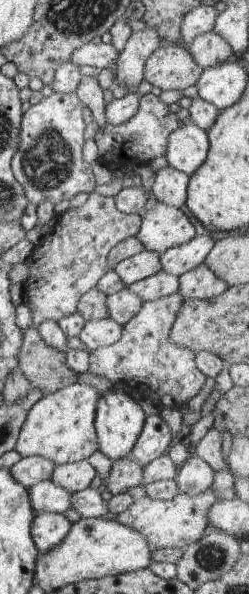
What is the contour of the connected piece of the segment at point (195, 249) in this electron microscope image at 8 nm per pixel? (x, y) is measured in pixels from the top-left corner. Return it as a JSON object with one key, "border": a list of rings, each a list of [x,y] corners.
{"border":[[[196,235],[186,244],[172,247],[160,255],[161,270],[179,277],[205,262],[213,249],[213,235]]]}

